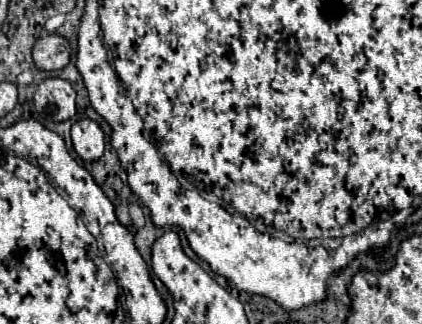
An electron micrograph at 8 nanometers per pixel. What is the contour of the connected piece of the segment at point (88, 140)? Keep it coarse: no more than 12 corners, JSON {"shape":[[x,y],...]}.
{"shape":[[92,119],[72,125],[72,143],[84,161],[104,153],[104,131]]}

